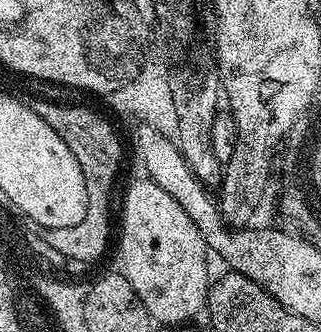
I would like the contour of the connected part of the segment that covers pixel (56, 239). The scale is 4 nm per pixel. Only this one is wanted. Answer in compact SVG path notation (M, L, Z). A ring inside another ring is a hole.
M48 98L46 103L40 104L40 113L38 118L66 142L70 154L76 156L78 166L82 170L82 178L88 176L88 185L86 185L86 218L74 226L74 230L69 228L51 228L45 233L50 246L58 250L67 261L74 261L74 252L72 244L86 242L90 246L94 259L99 261L105 255L108 248L108 203L112 200L112 187L116 184L116 175L120 172L120 159L124 156L124 148L120 145L120 136L112 129L111 119L105 118L100 112L92 106L83 108L80 104L56 104L55 99ZM80 232L90 232L90 238L80 234Z

